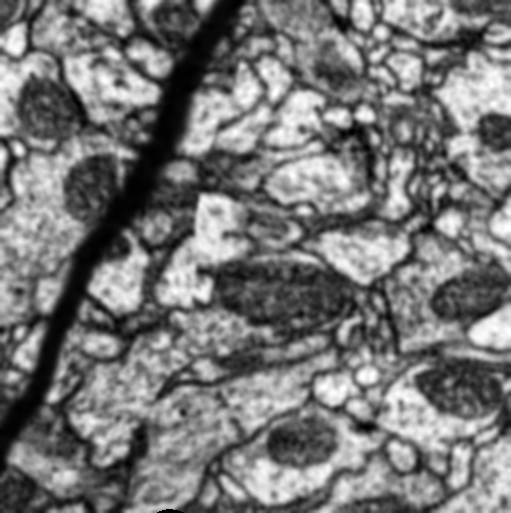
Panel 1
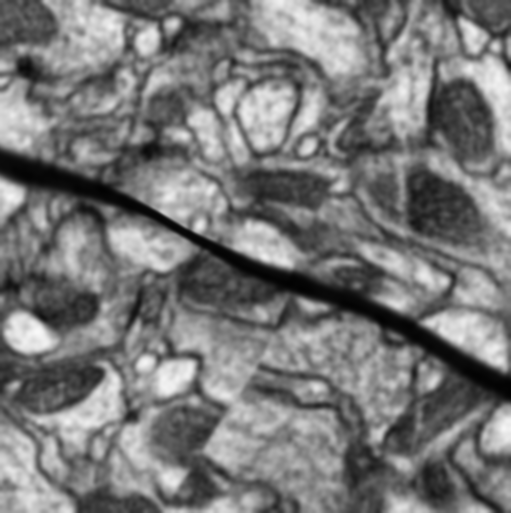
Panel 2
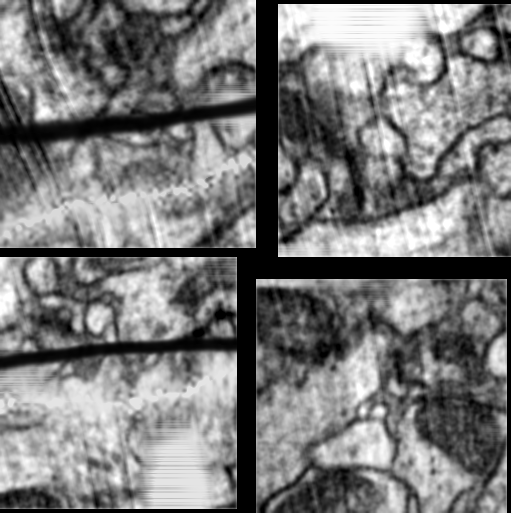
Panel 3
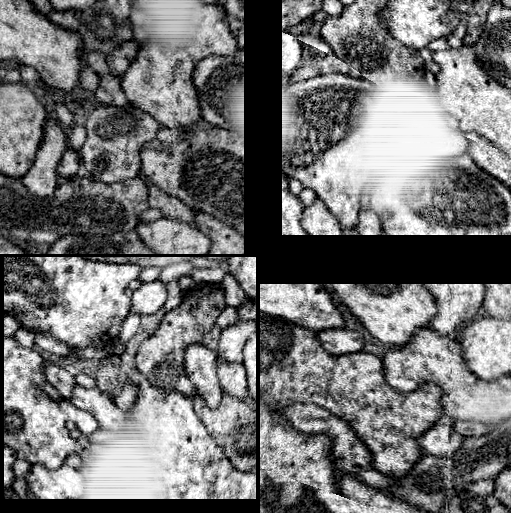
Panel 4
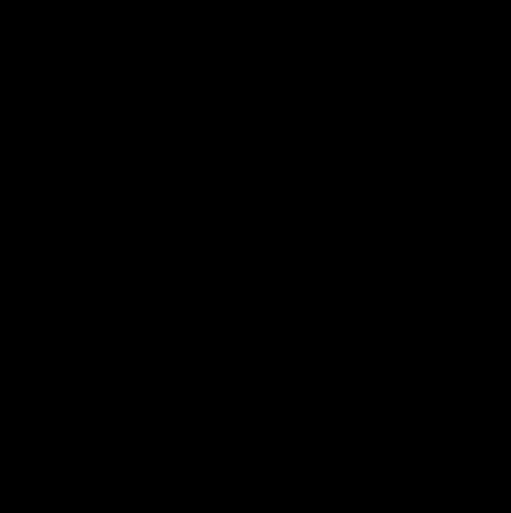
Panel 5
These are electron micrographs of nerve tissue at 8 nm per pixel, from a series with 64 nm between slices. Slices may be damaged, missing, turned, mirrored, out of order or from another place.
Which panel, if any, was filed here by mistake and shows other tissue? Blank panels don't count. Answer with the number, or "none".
none

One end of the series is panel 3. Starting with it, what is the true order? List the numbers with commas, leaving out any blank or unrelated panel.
3, 4, 2, 1

